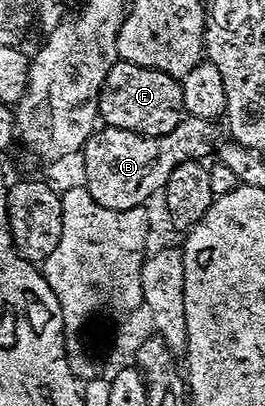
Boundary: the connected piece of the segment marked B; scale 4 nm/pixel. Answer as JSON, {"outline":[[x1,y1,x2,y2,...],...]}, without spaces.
{"outline":[[190,115,182,119,173,132,149,138,137,132,102,126,93,132,81,148,86,169,85,188,99,205,116,211,126,211,148,204,153,194,165,186,171,169,188,159,204,160,205,154,218,142,218,124,212,119]]}

